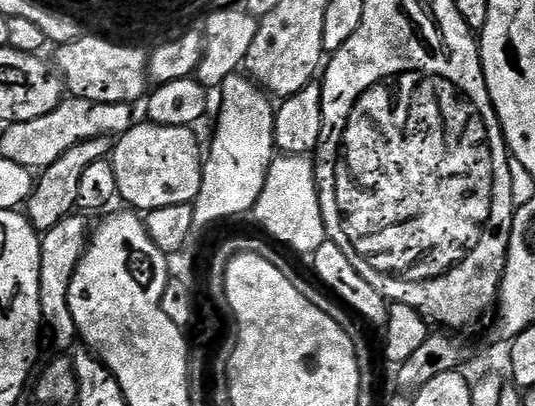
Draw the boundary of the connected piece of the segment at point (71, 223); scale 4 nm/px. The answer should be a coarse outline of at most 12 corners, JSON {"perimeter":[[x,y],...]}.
{"perimeter":[[88,217],[42,233],[41,318],[63,354],[79,331],[69,286],[89,243]]}

